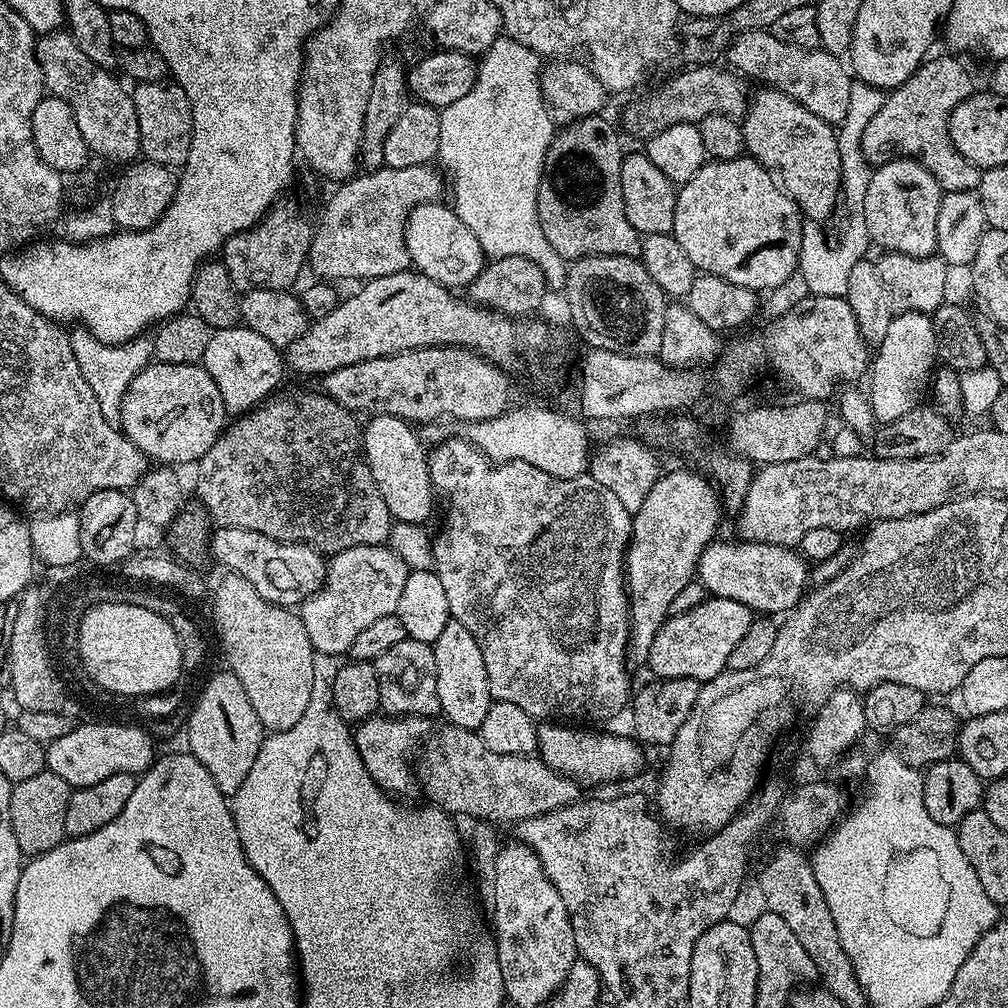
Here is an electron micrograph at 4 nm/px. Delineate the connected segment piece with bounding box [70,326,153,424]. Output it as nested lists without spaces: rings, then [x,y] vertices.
[[[79,326],[73,327],[70,335],[74,358],[78,358],[78,366],[86,378],[86,382],[90,382],[90,390],[94,390],[94,398],[98,398],[98,406],[102,410],[106,422],[116,424],[120,419],[122,398],[126,394],[130,382],[153,359],[151,339],[137,338],[127,340],[125,344],[107,344],[94,338],[94,334],[90,334],[85,328]]]

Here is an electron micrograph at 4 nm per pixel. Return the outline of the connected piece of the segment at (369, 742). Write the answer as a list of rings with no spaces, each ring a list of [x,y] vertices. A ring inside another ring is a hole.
[[[377,714],[368,720],[361,720],[355,725],[356,749],[370,778],[374,778],[374,782],[379,786],[381,792],[396,797],[406,795],[411,790],[412,784],[414,788],[414,757],[421,751],[425,741],[429,739],[428,724],[429,721],[423,716]]]

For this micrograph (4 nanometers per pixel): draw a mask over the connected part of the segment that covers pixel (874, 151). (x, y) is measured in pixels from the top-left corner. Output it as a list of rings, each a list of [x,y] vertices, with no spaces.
[[[935,56],[925,59],[904,84],[885,95],[882,110],[874,114],[866,134],[862,134],[864,157],[873,166],[905,158],[917,160],[934,174],[944,192],[974,192],[979,189],[982,170],[954,150],[948,133],[950,114],[974,91],[972,76],[962,61],[952,56]]]

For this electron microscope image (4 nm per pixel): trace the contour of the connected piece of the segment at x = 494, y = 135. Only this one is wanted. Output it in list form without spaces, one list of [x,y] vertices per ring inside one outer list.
[[[506,34],[497,36],[492,47],[484,53],[482,59],[479,61],[476,70],[476,81],[474,82],[474,86],[470,86],[470,94],[464,95],[463,98],[458,98],[458,102],[450,102],[450,106],[446,106],[440,112],[442,134],[440,135],[438,164],[446,173],[446,180],[450,185],[450,196],[452,192],[452,200],[450,199],[451,207],[458,214],[458,218],[462,218],[462,222],[466,222],[470,234],[474,234],[474,238],[478,238],[478,246],[482,246],[485,257],[492,260],[510,258],[511,256],[530,258],[543,270],[544,281],[548,286],[554,286],[554,284],[560,286],[563,285],[564,279],[568,276],[568,264],[560,257],[558,250],[554,250],[554,246],[550,246],[550,242],[546,242],[546,234],[542,234],[542,226],[538,222],[538,186],[544,173],[546,150],[550,146],[554,135],[554,121],[552,115],[548,112],[548,103],[544,100],[542,86],[540,85],[541,71],[542,60],[534,50],[522,46],[522,42],[511,40]]]

